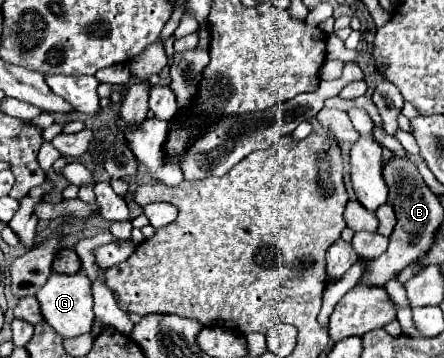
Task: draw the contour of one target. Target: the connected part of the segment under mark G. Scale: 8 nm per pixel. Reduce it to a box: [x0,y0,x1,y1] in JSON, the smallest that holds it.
[36,273,94,337]

